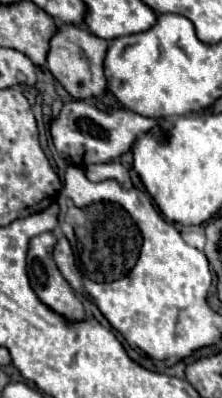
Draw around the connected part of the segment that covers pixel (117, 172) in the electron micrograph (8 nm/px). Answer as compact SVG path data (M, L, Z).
M103 163L103 165L89 165L85 167L85 175L89 181L107 181L115 179L117 183L127 183L129 171L121 163Z

